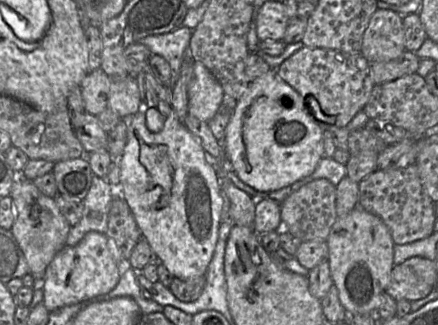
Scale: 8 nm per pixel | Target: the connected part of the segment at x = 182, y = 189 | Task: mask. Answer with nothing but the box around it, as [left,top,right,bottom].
[117,101,222,280]

